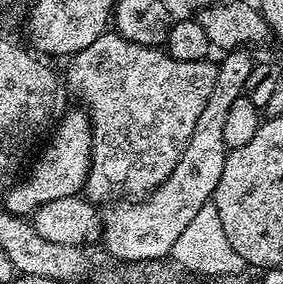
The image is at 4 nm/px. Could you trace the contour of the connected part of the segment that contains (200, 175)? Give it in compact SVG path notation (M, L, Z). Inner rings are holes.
M245 47L230 49L224 54L222 61L216 62L217 74L215 75L215 87L211 87L211 99L207 99L207 107L203 107L203 115L199 115L199 123L195 123L195 135L187 143L183 155L177 161L177 166L172 175L158 189L154 189L144 199L117 199L104 210L101 222L100 244L116 260L121 263L130 261L159 261L168 258L175 247L175 239L195 219L199 207L210 204L213 192L219 183L219 175L223 175L223 163L225 162L226 148L223 143L223 126L227 119L227 111L235 99L243 96L247 75L250 75L255 64L250 50Z

